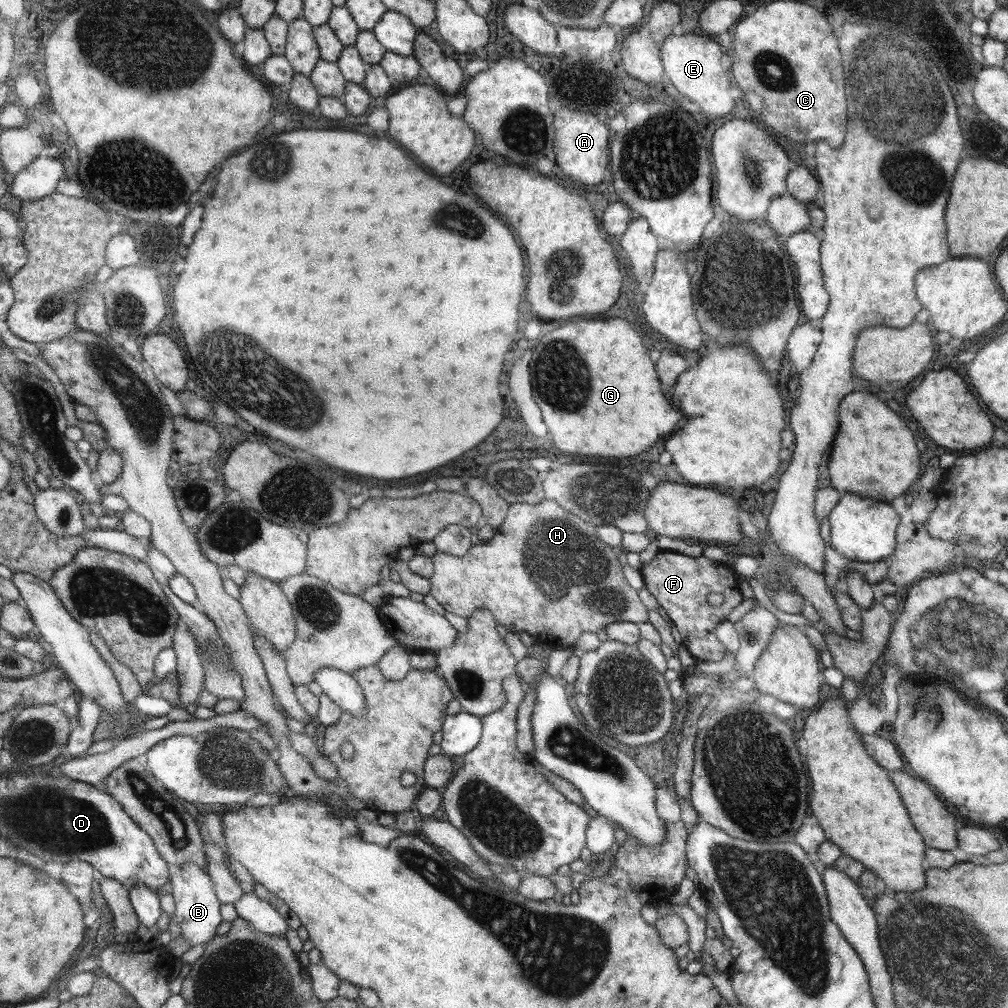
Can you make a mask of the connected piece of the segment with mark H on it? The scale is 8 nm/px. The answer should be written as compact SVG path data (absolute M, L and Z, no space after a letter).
M544 498L544 501L538 504L512 503L508 514L499 527L495 528L495 535L489 541L476 543L472 548L469 548L466 556L452 556L449 553L437 552L433 555L434 572L431 581L431 595L444 607L447 612L470 619L470 616L478 609L487 609L493 613L497 620L497 625L501 625L508 630L508 633L520 635L521 632L530 634L534 642L543 644L552 648L552 650L567 650L573 647L576 640L585 632L598 632L605 629L611 623L630 622L638 625L640 622L648 621L648 610L644 608L644 604L640 602L638 594L634 588L628 586L628 582L624 580L622 574L622 564L618 562L616 554L612 552L612 547L606 544L605 541L598 536L597 527L586 522L578 515L566 512L557 502Z

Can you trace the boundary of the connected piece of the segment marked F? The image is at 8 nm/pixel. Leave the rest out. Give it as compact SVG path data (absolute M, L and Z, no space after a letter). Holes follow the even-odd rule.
M662 550L640 571L645 588L658 600L658 605L676 625L683 637L682 644L692 657L696 661L721 661L727 651L718 641L716 629L722 622L728 620L734 608L744 600L738 590L740 586L738 578L732 574L726 563L711 560L703 554L691 557L671 550ZM714 593L722 594L725 598L720 606L711 606L708 602L708 595Z

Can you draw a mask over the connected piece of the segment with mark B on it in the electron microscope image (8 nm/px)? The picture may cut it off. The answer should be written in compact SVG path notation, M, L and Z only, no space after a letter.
M184 864L177 869L172 869L172 878L169 879L167 890L171 892L175 900L176 921L181 929L184 940L190 946L200 946L207 944L209 940L217 936L216 930L222 922L220 915L220 904L213 881L206 869L199 868L194 864Z

